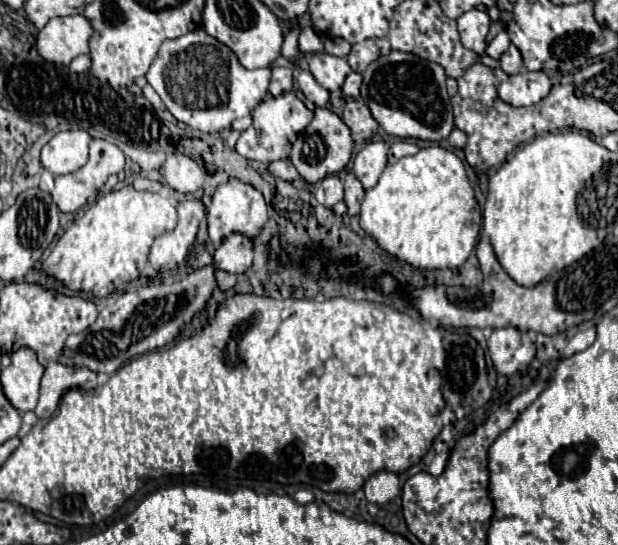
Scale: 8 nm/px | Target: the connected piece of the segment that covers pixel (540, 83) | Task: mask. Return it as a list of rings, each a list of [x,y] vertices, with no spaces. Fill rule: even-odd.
[[[523,71],[499,85],[499,97],[513,107],[535,105],[547,97],[549,91],[551,79],[543,71]]]

